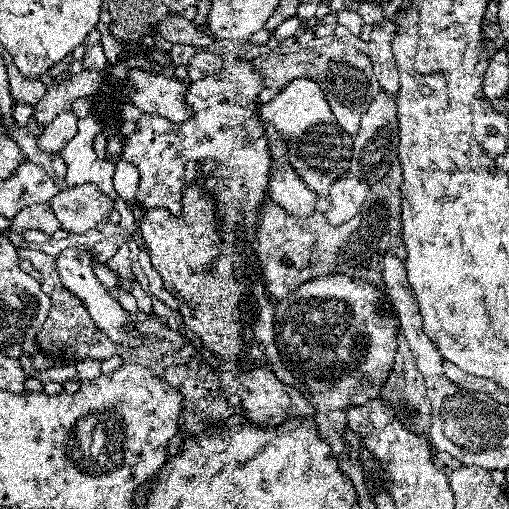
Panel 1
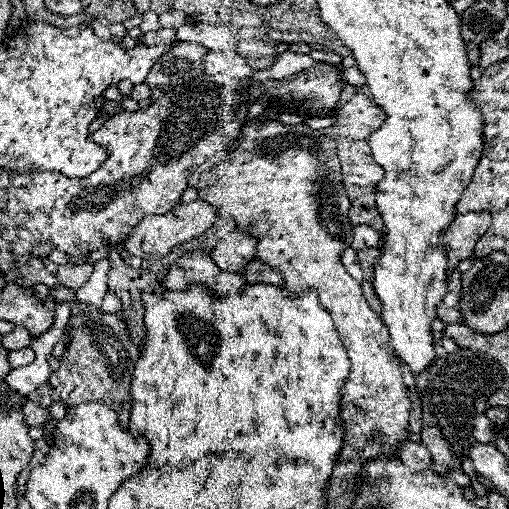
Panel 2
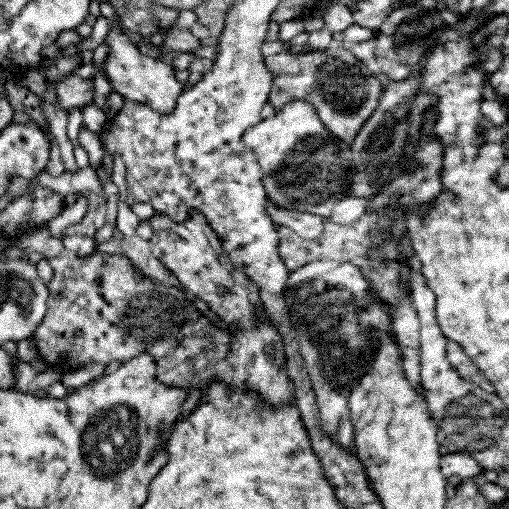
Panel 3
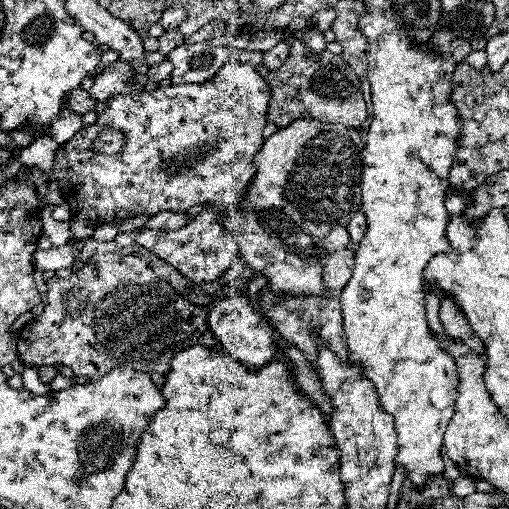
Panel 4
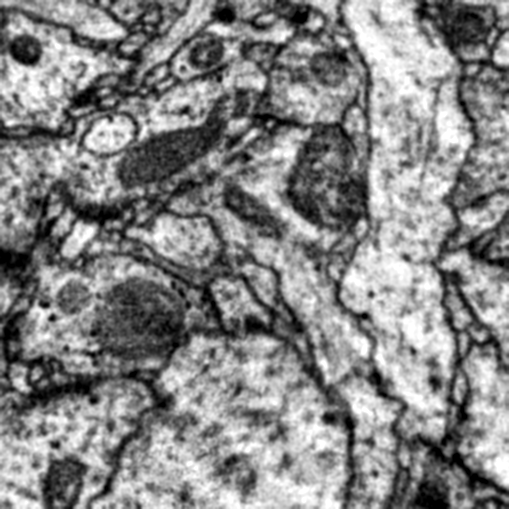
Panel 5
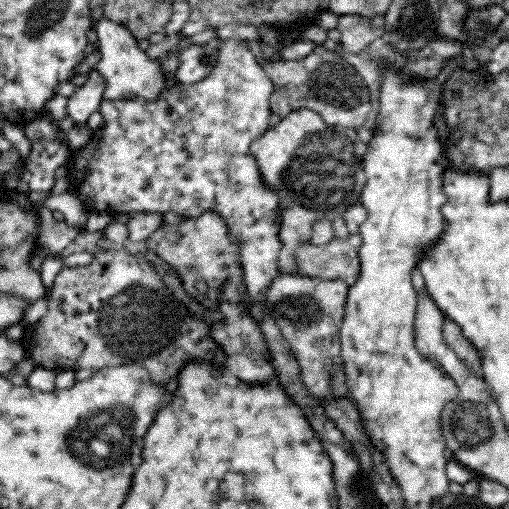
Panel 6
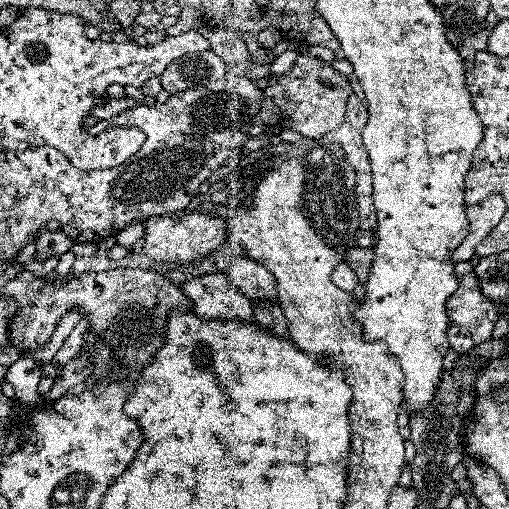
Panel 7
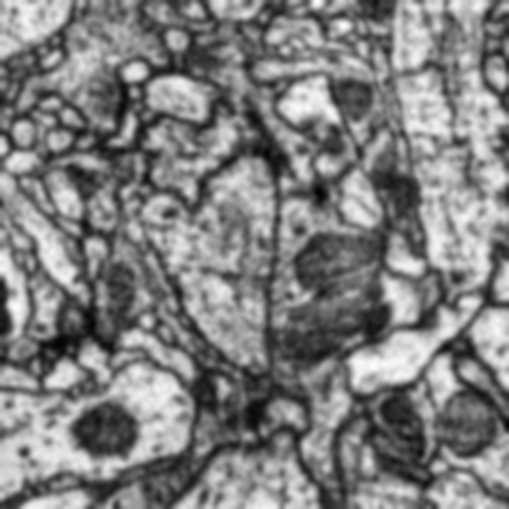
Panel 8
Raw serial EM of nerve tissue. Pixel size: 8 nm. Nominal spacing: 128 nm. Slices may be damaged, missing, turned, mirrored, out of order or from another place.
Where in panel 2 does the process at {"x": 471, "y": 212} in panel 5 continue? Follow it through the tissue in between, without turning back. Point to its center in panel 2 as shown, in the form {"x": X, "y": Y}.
{"x": 468, "y": 230}

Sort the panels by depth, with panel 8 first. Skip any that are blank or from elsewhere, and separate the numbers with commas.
8, 1, 3, 6, 4, 5, 7, 2

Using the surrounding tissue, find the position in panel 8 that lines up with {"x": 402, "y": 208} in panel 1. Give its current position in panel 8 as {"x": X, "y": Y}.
{"x": 416, "y": 206}

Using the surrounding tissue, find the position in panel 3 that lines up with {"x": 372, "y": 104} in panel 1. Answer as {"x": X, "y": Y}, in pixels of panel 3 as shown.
{"x": 371, "y": 113}

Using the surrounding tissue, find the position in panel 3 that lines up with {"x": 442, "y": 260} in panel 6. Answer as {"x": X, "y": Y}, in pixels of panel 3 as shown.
{"x": 446, "y": 264}

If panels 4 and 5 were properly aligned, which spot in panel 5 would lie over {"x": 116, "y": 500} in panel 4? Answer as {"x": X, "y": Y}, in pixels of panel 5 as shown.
{"x": 103, "y": 499}

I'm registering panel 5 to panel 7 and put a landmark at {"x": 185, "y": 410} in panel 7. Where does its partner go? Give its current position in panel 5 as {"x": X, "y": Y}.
{"x": 177, "y": 413}

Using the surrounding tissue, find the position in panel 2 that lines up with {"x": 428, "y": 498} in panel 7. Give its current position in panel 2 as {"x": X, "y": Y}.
{"x": 444, "y": 495}

